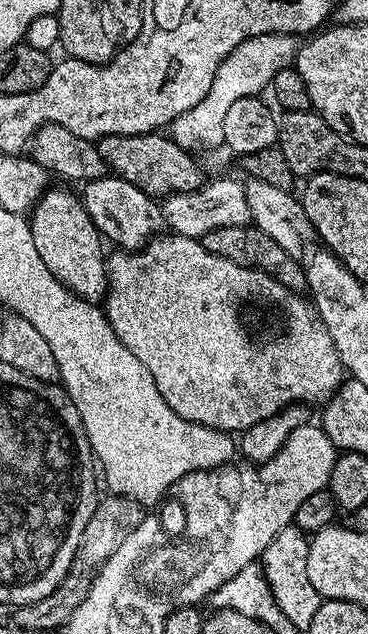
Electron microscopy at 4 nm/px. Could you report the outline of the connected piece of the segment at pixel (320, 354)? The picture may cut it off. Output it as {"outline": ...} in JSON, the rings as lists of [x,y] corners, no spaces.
{"outline":[[[175,232],[153,237],[147,245],[133,251],[114,251],[106,257],[106,284],[108,286],[104,298],[104,316],[110,323],[110,330],[118,336],[120,343],[144,363],[146,370],[152,375],[156,389],[170,407],[186,421],[207,425],[222,433],[241,434],[242,430],[260,423],[260,419],[268,419],[281,412],[285,405],[305,403],[307,406],[322,407],[334,395],[344,382],[344,366],[340,355],[328,335],[326,324],[318,318],[313,304],[301,292],[284,287],[284,283],[268,275],[263,269],[252,265],[242,265],[239,261],[224,259],[220,255],[212,255],[196,237],[179,237]]]}

